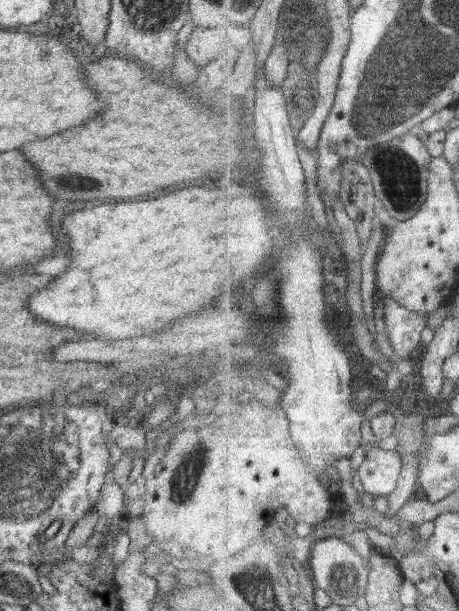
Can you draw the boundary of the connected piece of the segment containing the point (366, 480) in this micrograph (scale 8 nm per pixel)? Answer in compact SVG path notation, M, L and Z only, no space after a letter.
M372 447L361 465L361 480L364 488L372 496L394 494L398 488L398 478L404 472L404 456L398 450Z

